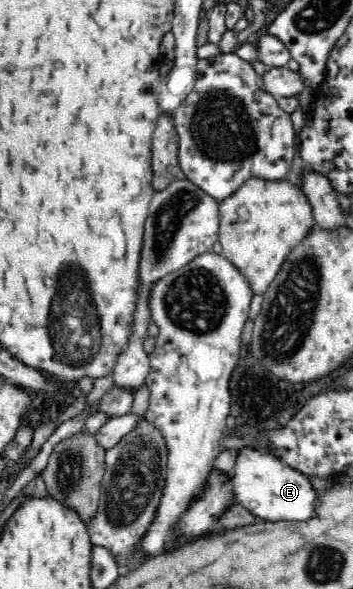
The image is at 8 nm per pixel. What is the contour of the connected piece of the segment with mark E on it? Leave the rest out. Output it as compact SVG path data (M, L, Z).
M243 443L231 477L237 503L264 521L308 521L316 515L314 503L319 496L309 476L292 469L265 450Z

